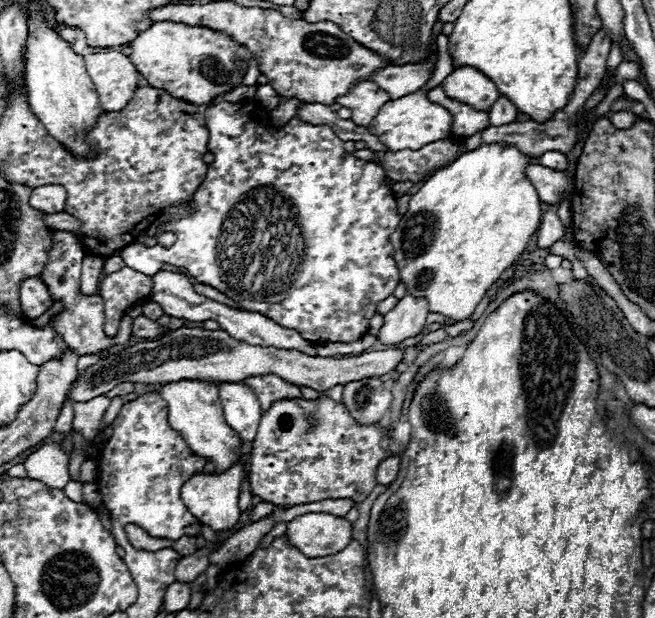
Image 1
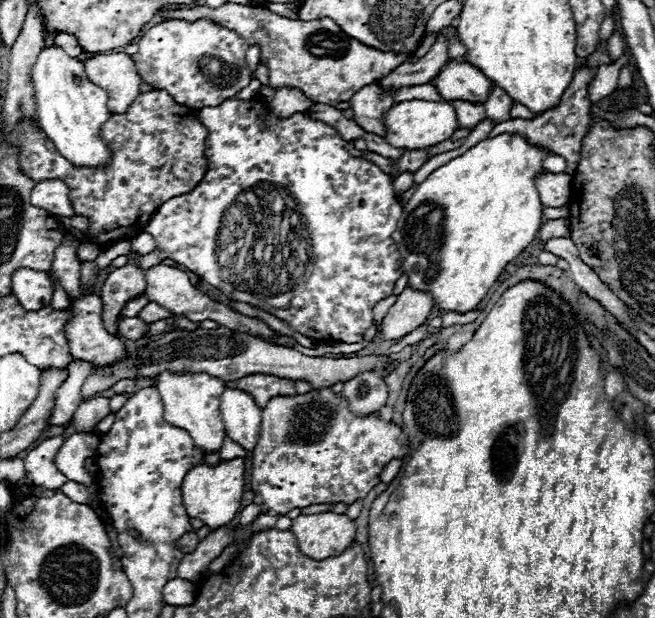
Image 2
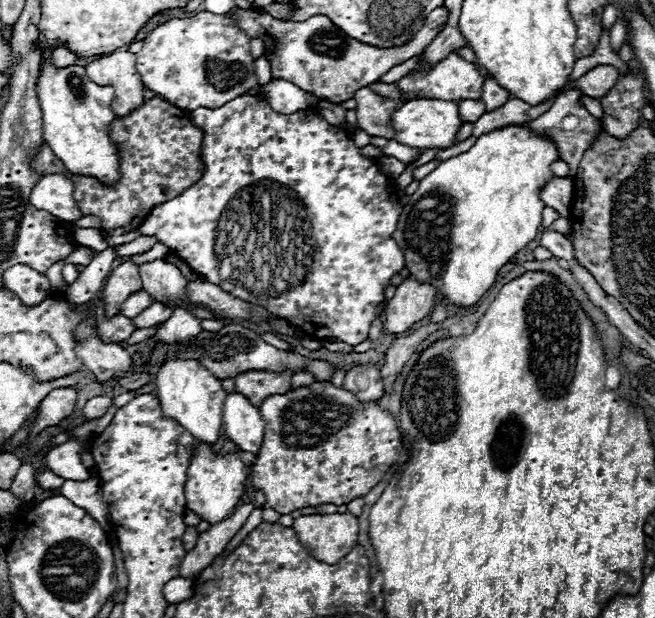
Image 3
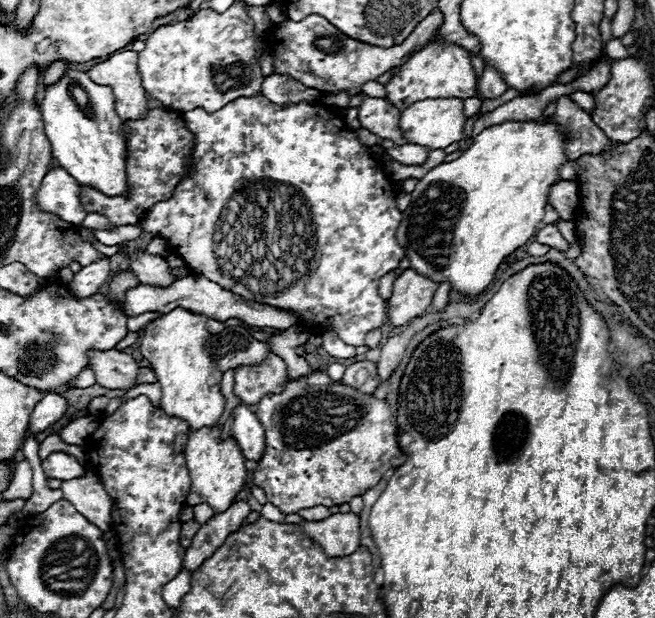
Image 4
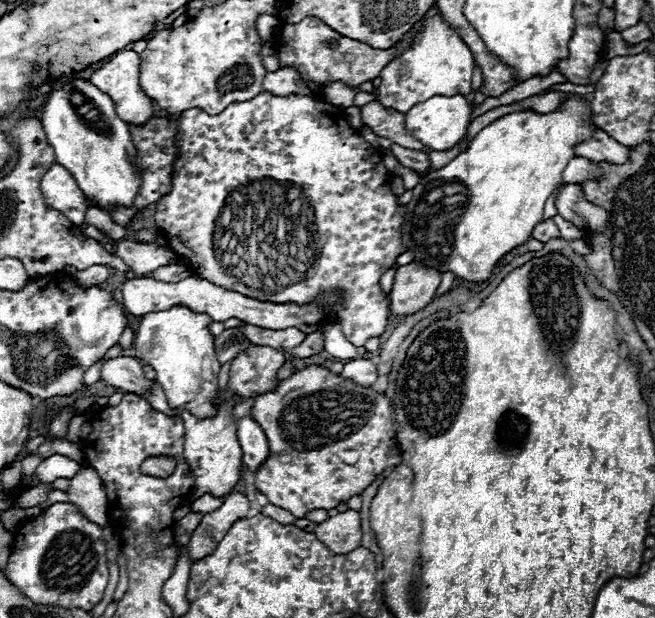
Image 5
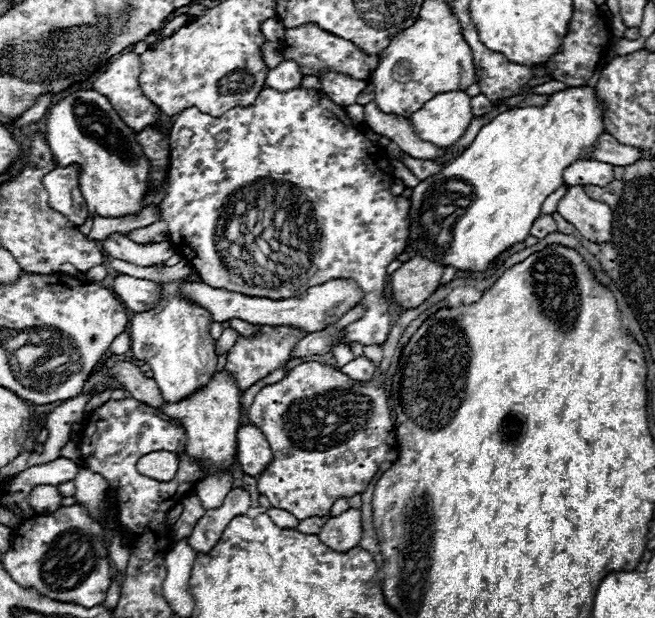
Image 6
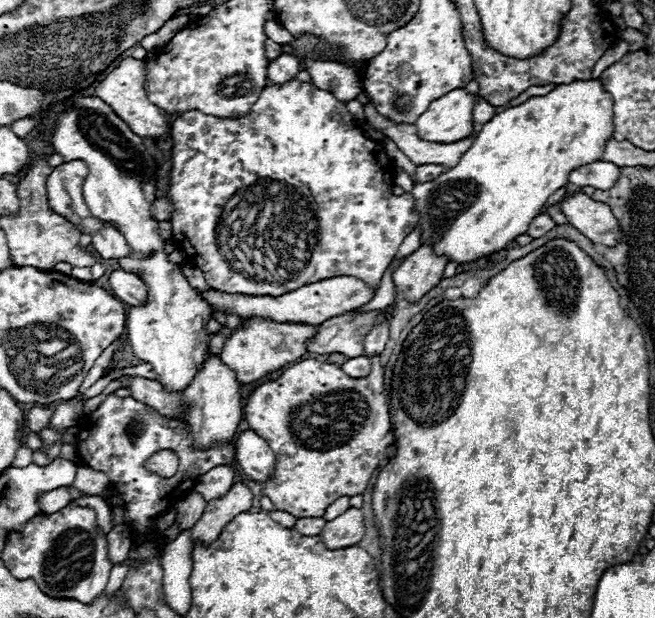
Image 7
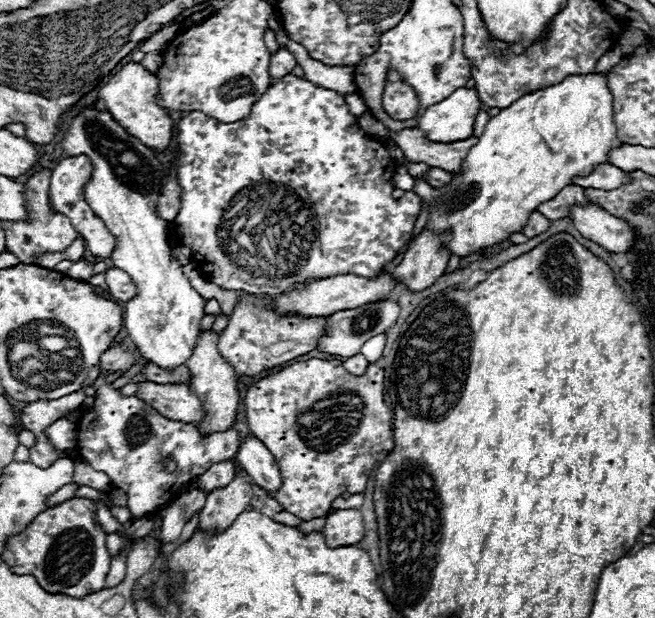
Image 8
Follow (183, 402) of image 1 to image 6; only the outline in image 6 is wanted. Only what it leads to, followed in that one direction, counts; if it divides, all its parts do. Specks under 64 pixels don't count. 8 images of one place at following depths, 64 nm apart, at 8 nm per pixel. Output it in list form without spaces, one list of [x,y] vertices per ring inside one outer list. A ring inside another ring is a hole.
[[[184,280],[168,284],[160,282],[160,302],[152,310],[136,312],[128,324],[130,348],[134,356],[150,364],[158,388],[170,402],[190,396],[198,386],[206,384],[216,370],[214,340],[210,336],[212,314],[206,308],[182,298],[178,294],[182,284]]]

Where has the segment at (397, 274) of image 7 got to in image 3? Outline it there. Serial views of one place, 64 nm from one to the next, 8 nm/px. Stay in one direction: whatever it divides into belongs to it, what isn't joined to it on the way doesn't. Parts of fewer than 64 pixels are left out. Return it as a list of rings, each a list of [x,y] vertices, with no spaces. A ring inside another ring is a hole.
[[[414,276],[404,278],[402,284],[396,286],[394,298],[388,300],[384,310],[386,330],[392,334],[402,334],[426,318],[434,306],[434,294],[436,288],[432,284],[422,284]]]

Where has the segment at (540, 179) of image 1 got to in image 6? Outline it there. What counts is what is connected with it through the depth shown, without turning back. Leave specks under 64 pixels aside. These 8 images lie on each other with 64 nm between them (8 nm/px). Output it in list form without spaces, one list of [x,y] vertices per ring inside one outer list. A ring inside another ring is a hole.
[[[570,186],[558,202],[558,212],[574,224],[578,234],[594,244],[612,242],[612,210],[586,196],[582,186]]]

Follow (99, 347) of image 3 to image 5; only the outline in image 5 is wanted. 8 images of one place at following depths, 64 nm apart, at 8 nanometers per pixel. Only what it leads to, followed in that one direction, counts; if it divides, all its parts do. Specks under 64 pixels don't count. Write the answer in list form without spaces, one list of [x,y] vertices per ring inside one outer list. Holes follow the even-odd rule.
[[[130,356],[106,360],[102,366],[100,378],[108,386],[116,386],[116,388],[130,392],[130,394],[136,394],[136,396],[144,396],[154,386],[152,380],[144,378],[142,364]]]

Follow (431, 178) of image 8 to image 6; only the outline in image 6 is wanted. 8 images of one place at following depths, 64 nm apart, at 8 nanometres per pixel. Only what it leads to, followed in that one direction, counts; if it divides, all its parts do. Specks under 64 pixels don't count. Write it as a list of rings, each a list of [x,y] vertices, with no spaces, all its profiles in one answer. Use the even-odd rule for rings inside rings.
[[[404,154],[404,160],[402,160],[410,170],[412,170],[412,174],[422,182],[422,180],[426,180],[426,178],[430,178],[430,176],[434,176],[434,174],[438,174],[440,170],[442,170],[442,164],[436,164],[436,162],[432,162],[432,160],[414,160],[414,158],[410,158],[410,156],[406,156]]]

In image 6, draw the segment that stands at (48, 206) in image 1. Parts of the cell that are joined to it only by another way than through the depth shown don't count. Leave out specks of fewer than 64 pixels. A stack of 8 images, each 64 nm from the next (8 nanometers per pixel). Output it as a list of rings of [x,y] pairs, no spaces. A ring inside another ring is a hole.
[[[76,164],[56,166],[44,176],[42,184],[48,192],[48,206],[66,216],[72,224],[82,226],[88,220],[88,210],[80,192],[78,176],[80,168]]]

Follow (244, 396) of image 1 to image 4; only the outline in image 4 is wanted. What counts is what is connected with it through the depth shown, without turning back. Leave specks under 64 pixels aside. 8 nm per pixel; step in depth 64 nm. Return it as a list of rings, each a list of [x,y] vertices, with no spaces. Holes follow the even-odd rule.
[[[244,404],[236,406],[232,416],[234,416],[234,422],[230,426],[230,432],[236,444],[240,446],[246,460],[258,462],[266,450],[266,436],[264,436],[262,424],[258,422],[256,414],[252,414]]]

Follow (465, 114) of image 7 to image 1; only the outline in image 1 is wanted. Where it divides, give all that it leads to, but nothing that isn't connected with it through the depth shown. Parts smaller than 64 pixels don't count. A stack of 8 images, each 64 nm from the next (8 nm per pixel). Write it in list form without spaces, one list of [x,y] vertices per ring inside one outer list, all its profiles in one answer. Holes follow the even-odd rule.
[[[418,90],[418,92],[402,96],[398,100],[386,102],[382,106],[382,110],[378,112],[378,116],[374,118],[370,132],[374,132],[378,136],[378,140],[382,140],[382,144],[386,144],[394,152],[404,150],[404,148],[418,150],[430,142],[452,136],[452,114],[444,106],[426,100],[424,92]]]

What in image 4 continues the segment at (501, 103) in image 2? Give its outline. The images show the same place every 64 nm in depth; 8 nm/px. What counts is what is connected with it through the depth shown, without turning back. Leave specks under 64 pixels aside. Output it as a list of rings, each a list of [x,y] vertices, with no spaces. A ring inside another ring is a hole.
[[[486,64],[482,80],[480,80],[480,96],[482,98],[498,98],[506,90],[508,90],[508,84],[502,78],[502,74],[496,68],[492,68],[490,64]]]

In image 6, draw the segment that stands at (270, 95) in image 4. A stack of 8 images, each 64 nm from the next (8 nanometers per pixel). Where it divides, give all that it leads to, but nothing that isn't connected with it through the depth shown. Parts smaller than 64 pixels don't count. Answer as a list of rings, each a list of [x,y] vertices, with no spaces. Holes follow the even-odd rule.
[[[282,60],[276,68],[268,70],[266,86],[284,92],[284,90],[300,86],[300,80],[302,80],[302,74],[300,74],[298,64],[294,60]]]

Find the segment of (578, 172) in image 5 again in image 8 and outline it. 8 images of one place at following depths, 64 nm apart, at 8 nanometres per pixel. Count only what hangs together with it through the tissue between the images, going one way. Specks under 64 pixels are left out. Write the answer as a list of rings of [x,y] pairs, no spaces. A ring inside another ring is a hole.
[[[616,166],[596,168],[590,176],[574,180],[576,186],[582,186],[582,188],[598,188],[598,190],[614,190],[614,188],[620,188],[622,184],[628,184],[628,182],[632,182],[632,178],[624,170],[620,170]]]

